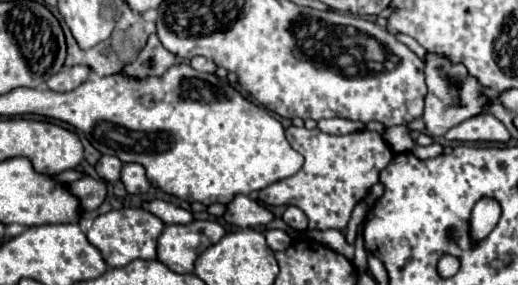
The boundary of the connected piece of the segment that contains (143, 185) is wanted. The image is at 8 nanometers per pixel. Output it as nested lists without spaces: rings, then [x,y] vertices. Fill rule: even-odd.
[[[124,164],[122,178],[120,178],[130,194],[144,194],[150,188],[150,182],[146,178],[146,170],[140,164]]]

